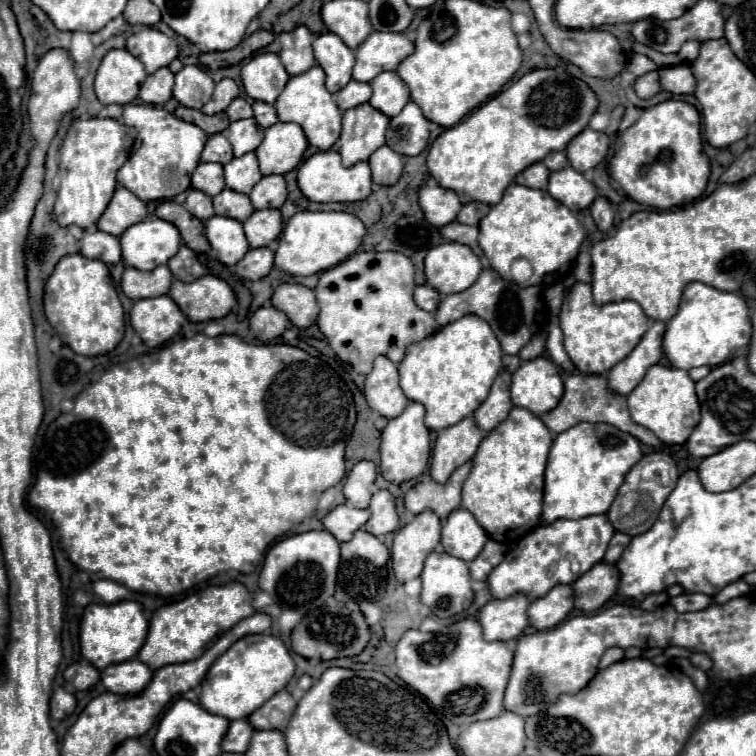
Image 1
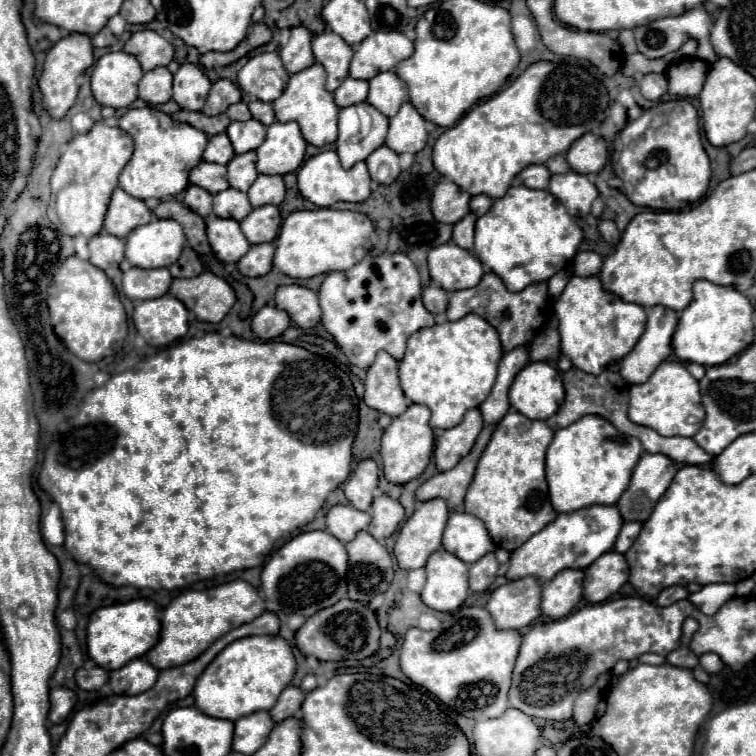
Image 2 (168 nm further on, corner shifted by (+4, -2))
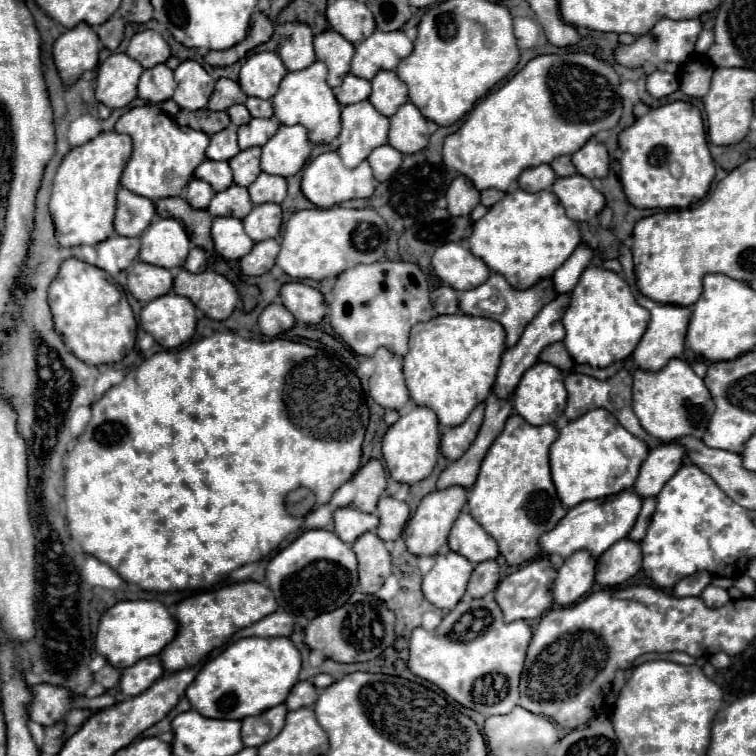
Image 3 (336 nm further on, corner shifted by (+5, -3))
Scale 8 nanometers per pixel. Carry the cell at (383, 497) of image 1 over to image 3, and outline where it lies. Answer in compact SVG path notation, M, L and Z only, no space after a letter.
M380 497L376 513L378 513L378 519L380 519L376 535L382 541L398 539L406 521L408 521L408 517L410 517L408 505L404 501L394 499L394 497Z

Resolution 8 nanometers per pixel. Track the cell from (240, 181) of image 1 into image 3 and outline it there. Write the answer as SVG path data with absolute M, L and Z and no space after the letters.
M250 147L240 151L236 157L232 157L230 161L230 169L234 173L234 183L248 187L260 173L260 149L258 147Z

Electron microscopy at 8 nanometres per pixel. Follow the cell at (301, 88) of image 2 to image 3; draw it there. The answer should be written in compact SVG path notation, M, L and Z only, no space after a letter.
M316 61L314 65L288 73L282 79L282 85L278 93L270 99L274 105L274 115L284 125L304 125L308 129L308 139L312 143L332 143L340 133L340 105L332 93L332 89L326 85L326 65L322 61Z

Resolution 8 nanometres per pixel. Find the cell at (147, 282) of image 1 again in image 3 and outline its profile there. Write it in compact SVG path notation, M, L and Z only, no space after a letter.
M138 261L128 269L128 291L144 303L166 295L172 289L172 281L172 273L156 265L146 265Z

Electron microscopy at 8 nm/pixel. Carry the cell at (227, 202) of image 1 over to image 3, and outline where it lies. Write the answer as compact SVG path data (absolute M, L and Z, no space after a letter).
M232 185L226 191L220 191L220 193L214 195L214 199L208 205L208 213L212 217L224 215L224 217L244 219L250 213L252 207L254 205L250 201L248 189L246 187L240 187L240 185Z

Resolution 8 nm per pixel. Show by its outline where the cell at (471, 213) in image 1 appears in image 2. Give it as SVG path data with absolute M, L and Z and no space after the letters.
M479 194L479 196L473 196L471 202L469 202L469 208L471 212L475 212L477 216L483 216L493 204L493 198L491 196L485 196L485 194Z

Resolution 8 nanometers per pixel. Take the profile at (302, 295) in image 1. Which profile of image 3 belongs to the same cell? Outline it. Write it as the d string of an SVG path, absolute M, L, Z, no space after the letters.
M300 281L286 283L280 289L280 301L294 315L294 319L304 325L318 325L326 313L322 293Z

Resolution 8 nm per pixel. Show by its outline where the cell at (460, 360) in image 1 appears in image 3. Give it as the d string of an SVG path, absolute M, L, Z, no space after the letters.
M456 313L456 315L438 315L426 323L418 323L410 331L410 349L402 361L404 379L410 397L414 399L416 405L430 407L438 415L440 425L456 427L470 415L470 411L478 403L482 403L490 395L504 351L506 351L504 329L502 325L498 325L498 321L492 319Z

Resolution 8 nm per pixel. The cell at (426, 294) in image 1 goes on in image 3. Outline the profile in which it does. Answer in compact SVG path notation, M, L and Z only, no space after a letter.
M442 285L430 293L430 299L432 299L432 307L438 315L458 313L458 291L456 289Z

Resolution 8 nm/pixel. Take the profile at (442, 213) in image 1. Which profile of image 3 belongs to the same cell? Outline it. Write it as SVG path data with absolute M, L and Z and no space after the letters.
M456 177L448 191L446 191L446 201L448 201L448 213L452 217L460 217L460 215L468 215L478 203L480 203L480 195L474 189L474 185L470 185L470 181L466 177Z

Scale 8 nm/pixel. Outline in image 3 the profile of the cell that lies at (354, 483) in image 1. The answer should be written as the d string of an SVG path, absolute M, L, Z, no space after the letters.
M370 459L352 477L352 485L356 487L356 497L354 497L352 505L364 513L374 513L376 503L378 503L382 491L386 489L386 475L384 475L382 463L378 459Z

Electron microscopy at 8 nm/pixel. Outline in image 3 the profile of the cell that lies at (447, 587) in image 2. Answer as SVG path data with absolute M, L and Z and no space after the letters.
M450 551L446 555L436 555L436 563L430 573L422 579L424 597L442 611L450 611L462 599L474 563L466 557Z

